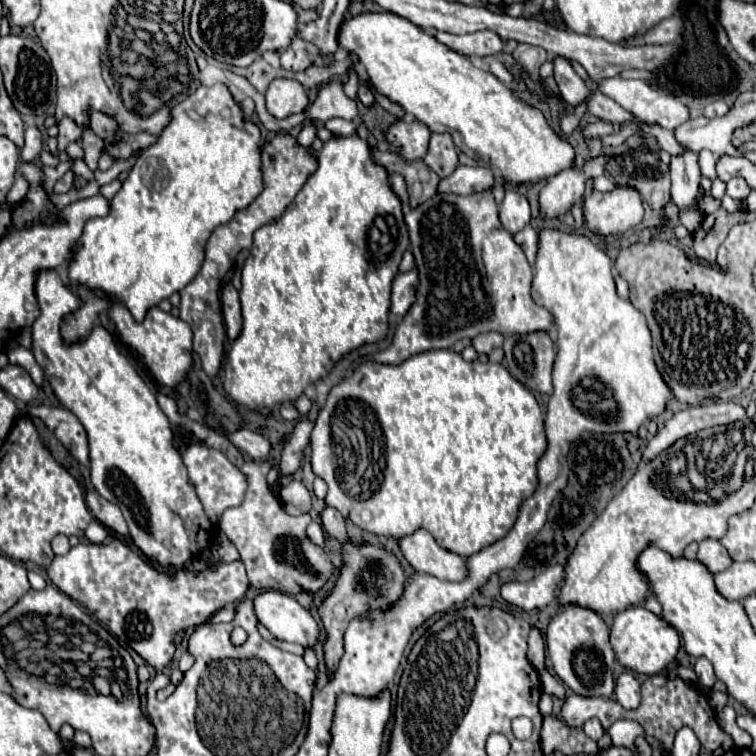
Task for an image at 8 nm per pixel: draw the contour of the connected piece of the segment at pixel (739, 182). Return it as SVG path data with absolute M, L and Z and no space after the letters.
M730 179L726 183L726 195L736 201L744 201L750 195L750 187L746 185L744 179Z

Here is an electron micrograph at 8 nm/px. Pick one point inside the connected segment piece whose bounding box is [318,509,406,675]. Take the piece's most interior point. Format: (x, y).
(370, 577)

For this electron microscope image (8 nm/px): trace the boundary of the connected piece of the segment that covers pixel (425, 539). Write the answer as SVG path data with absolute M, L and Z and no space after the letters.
M416 529L414 533L400 537L398 547L406 561L420 573L428 573L444 581L462 581L468 575L464 559L442 549L426 529Z

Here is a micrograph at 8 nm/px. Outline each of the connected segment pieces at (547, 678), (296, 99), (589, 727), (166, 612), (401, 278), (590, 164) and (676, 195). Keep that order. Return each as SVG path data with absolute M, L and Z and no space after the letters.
M544 669L544 671L540 671L540 673L538 673L538 677L540 677L540 683L542 683L544 693L548 693L548 695L553 695L564 700L564 688L560 683L558 683L558 681L556 681L556 677L554 677L554 675L550 675L550 673Z
M292 79L270 81L266 93L266 109L276 119L286 119L294 113L302 113L308 105L306 89Z
M594 719L586 721L582 729L584 729L584 733L586 733L590 739L594 739L594 741L598 741L598 739L604 735L604 729L602 729L600 721L594 721Z
M118 537L106 545L78 543L66 555L52 561L48 575L60 591L86 605L100 623L108 625L124 647L132 647L154 669L164 669L172 661L176 649L174 636L178 631L204 623L212 613L240 601L248 591L242 561L220 563L200 573L190 569L178 571L172 577L156 571L134 545Z
M408 271L408 273L398 273L394 277L392 283L392 305L390 305L390 313L402 317L414 303L416 299L416 287L418 287L418 277L416 271Z
M594 157L584 163L584 167L574 167L560 171L550 177L540 191L540 217L554 219L572 209L572 205L582 203L584 183L590 177L600 177L606 173L606 161L610 157Z
M684 149L680 155L672 157L670 175L672 175L672 201L680 209L690 207L700 191L698 153L692 149Z

